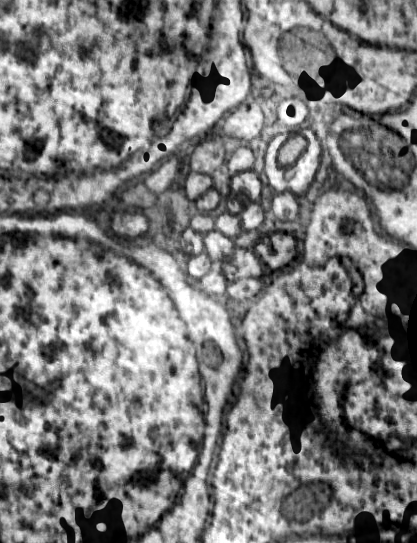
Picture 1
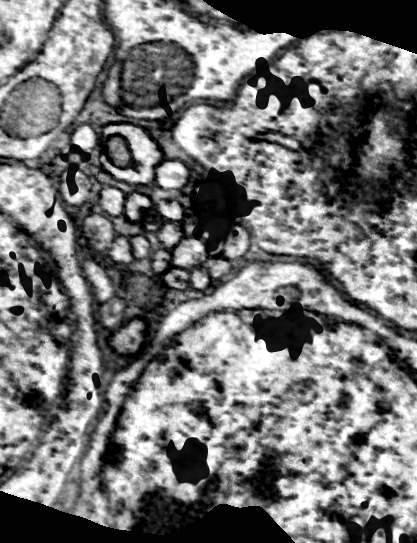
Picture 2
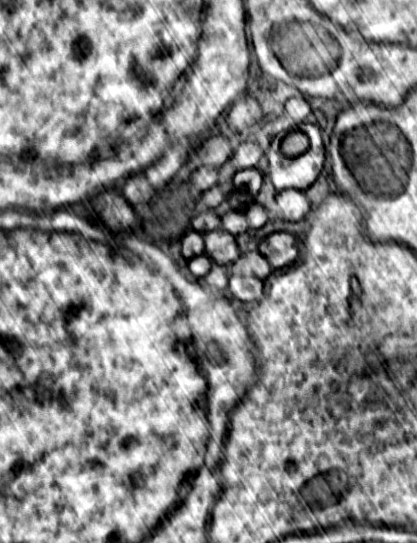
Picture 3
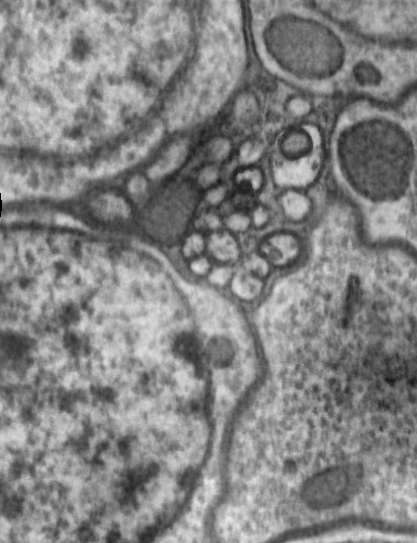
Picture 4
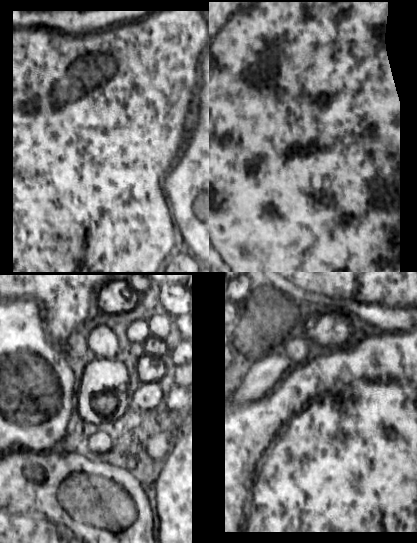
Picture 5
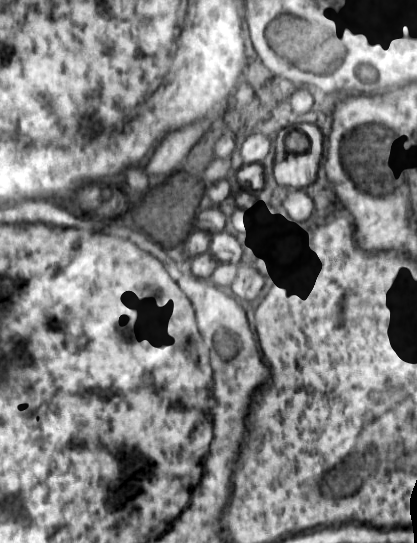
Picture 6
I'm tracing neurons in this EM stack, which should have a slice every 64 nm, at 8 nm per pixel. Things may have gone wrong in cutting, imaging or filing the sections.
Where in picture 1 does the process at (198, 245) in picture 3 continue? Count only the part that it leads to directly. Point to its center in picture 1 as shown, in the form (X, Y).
(192, 243)

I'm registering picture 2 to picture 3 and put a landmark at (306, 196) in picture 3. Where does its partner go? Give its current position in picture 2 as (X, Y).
(169, 155)

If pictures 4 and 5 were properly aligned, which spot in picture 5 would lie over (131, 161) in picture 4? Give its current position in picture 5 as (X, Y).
(303, 370)

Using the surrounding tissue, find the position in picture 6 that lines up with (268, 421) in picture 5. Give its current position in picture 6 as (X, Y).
(166, 111)

